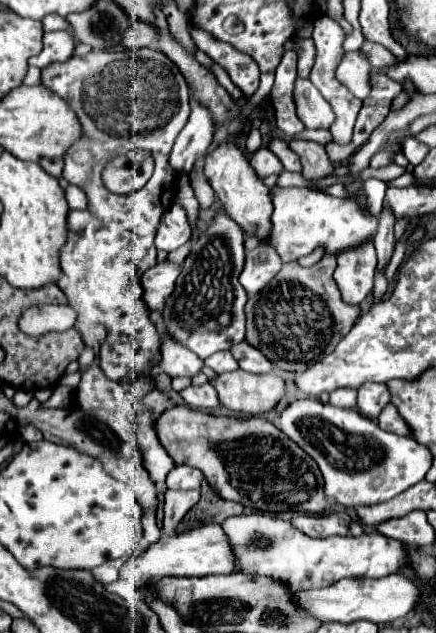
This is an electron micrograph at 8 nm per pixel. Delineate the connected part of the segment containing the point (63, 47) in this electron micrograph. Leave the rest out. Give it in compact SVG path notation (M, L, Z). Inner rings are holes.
M44 32L44 48L28 60L30 66L44 68L52 62L64 62L74 54L74 38L70 32Z

